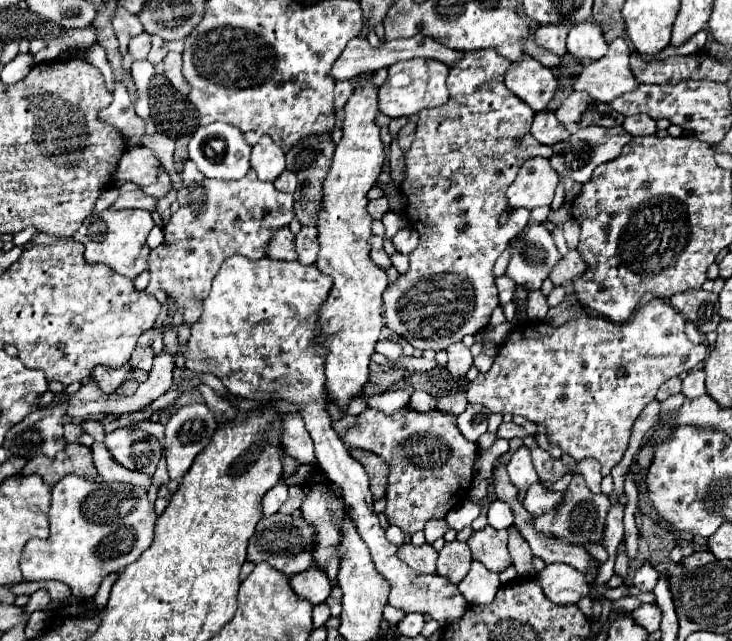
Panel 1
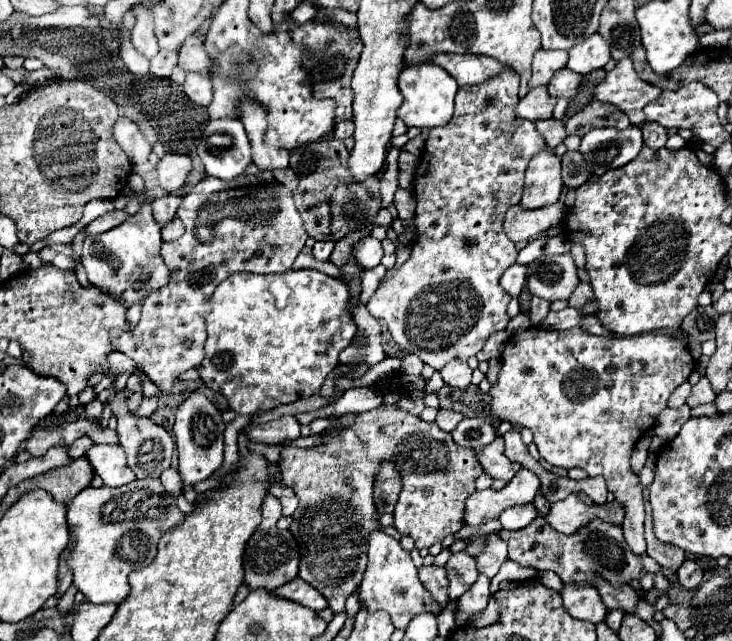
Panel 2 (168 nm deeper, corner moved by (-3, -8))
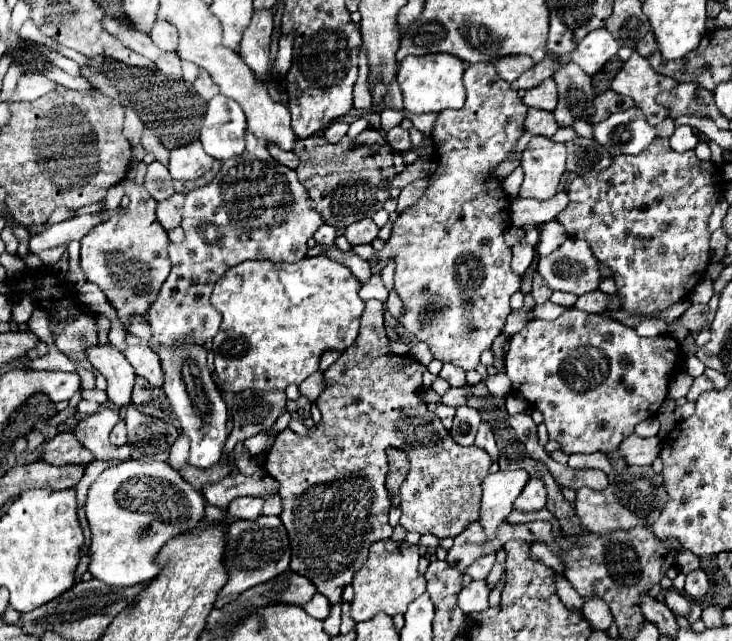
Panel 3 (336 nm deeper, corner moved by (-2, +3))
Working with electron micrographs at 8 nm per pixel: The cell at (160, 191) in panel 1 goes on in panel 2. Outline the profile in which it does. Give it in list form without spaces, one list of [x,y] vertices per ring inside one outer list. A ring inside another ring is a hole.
[[[164,195],[160,199],[154,199],[150,203],[152,211],[154,211],[154,219],[160,225],[166,225],[176,215],[176,209],[180,203],[182,203],[182,197],[178,197],[178,195]]]

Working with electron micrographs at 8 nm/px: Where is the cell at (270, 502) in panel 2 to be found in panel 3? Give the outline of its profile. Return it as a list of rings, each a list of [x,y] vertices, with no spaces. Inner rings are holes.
[[[245,496],[245,498],[235,498],[227,512],[229,512],[229,518],[231,520],[255,520],[259,518],[261,514],[261,508],[263,508],[263,498],[251,498],[251,496]]]

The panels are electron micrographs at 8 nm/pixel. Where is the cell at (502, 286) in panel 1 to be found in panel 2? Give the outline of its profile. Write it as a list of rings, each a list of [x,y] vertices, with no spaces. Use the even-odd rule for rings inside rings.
[[[512,265],[512,267],[508,267],[508,271],[504,271],[500,285],[506,289],[506,293],[510,297],[518,297],[522,287],[524,287],[524,279],[526,279],[526,267],[524,265]]]

